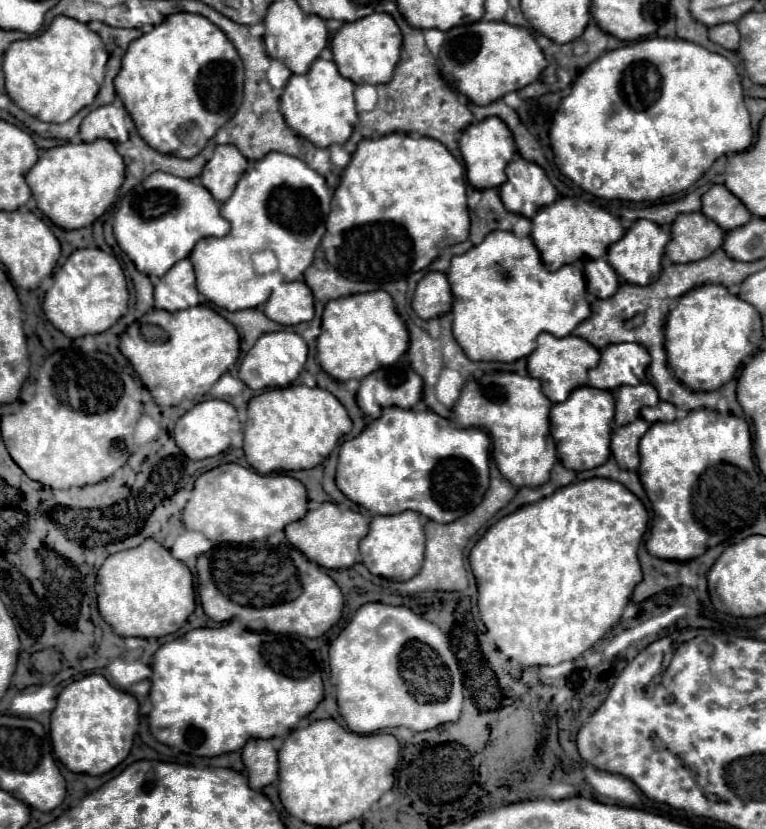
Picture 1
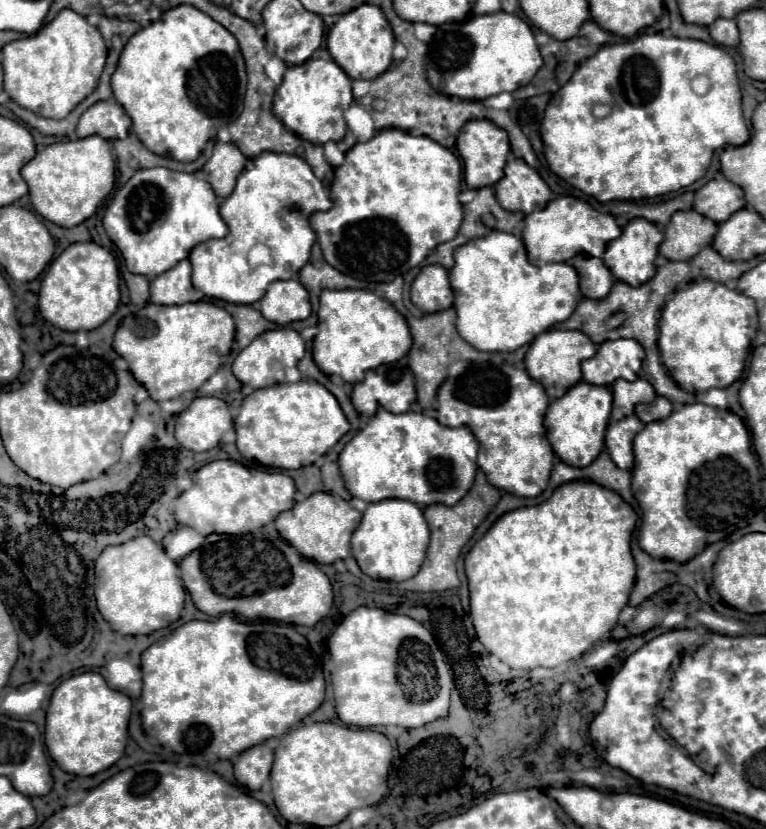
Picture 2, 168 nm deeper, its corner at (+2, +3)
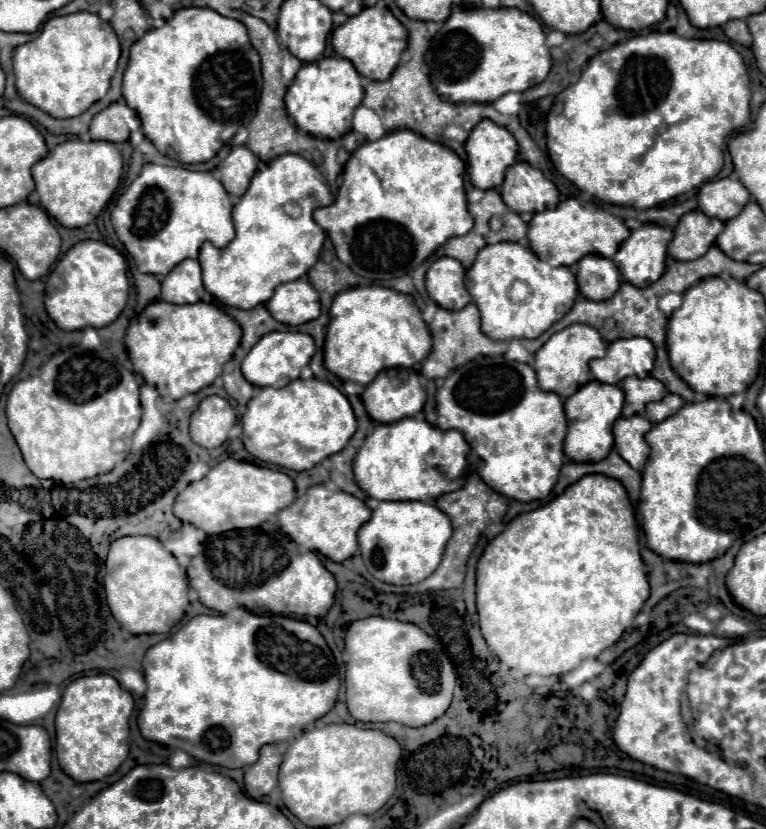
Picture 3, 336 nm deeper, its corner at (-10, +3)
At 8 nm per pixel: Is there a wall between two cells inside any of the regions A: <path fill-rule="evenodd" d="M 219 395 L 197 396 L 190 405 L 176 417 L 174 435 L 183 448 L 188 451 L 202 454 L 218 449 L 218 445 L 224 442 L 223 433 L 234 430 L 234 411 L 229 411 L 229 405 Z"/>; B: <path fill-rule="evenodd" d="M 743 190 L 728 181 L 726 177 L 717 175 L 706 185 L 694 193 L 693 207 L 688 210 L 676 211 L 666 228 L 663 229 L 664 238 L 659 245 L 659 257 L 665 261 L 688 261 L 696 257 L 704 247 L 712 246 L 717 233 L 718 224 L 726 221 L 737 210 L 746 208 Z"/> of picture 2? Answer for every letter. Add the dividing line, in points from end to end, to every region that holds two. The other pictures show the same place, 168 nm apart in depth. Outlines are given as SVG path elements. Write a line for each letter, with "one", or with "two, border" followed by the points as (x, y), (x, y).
A: one
B: two, border (692, 207), (704, 216), (717, 224)

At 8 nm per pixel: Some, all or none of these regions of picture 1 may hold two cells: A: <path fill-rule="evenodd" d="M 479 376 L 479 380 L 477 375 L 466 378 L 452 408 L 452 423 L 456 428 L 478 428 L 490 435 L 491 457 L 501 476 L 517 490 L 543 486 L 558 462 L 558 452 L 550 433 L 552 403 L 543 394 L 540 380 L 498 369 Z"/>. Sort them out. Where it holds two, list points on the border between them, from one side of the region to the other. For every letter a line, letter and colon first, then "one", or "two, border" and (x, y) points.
A: one

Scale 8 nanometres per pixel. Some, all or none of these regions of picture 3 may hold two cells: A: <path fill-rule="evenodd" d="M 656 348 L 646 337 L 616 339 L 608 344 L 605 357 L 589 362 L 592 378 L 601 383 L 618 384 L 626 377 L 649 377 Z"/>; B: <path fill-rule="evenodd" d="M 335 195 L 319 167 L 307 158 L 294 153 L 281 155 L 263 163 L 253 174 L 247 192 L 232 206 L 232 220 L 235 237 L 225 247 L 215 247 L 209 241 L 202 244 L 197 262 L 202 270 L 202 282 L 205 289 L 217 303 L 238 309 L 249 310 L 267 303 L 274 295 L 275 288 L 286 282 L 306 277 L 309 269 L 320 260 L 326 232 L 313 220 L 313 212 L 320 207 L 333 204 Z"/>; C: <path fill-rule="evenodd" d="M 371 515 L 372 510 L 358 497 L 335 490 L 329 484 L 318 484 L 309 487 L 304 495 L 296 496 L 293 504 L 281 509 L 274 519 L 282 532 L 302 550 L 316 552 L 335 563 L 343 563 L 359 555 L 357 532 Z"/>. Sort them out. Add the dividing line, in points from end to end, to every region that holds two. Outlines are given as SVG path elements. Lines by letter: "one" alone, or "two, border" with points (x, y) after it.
A: one
B: one
C: one

